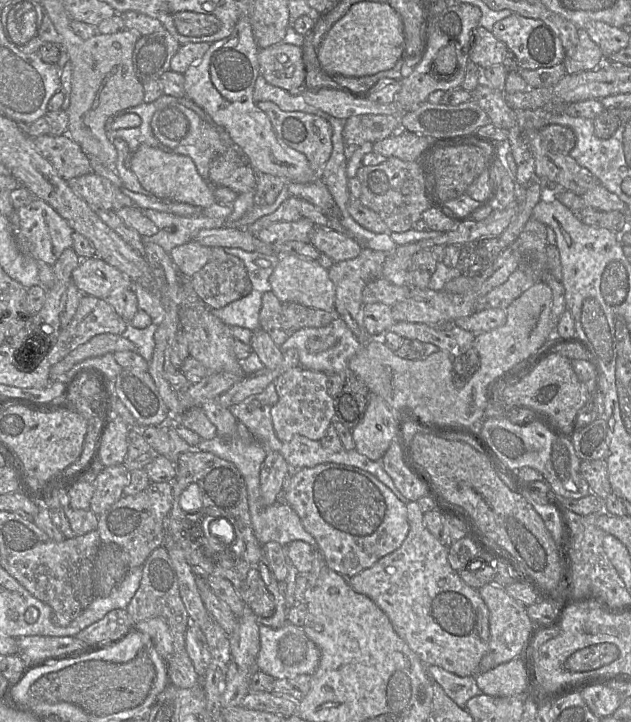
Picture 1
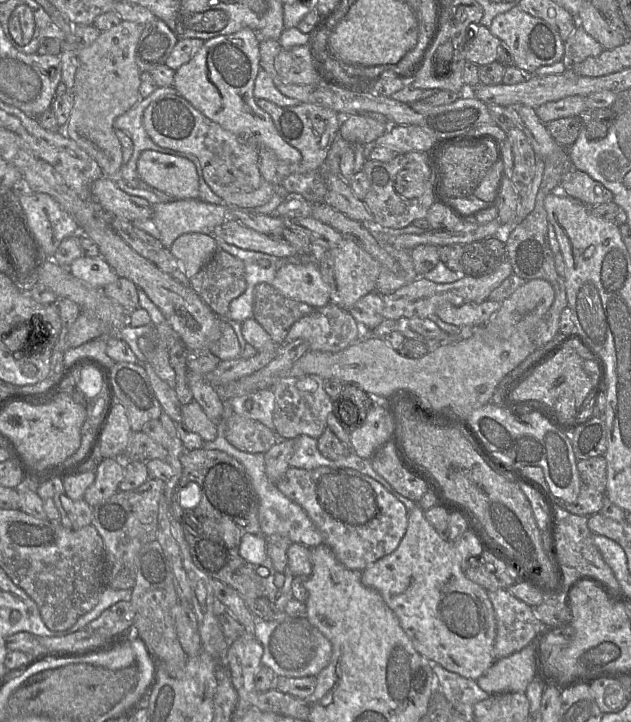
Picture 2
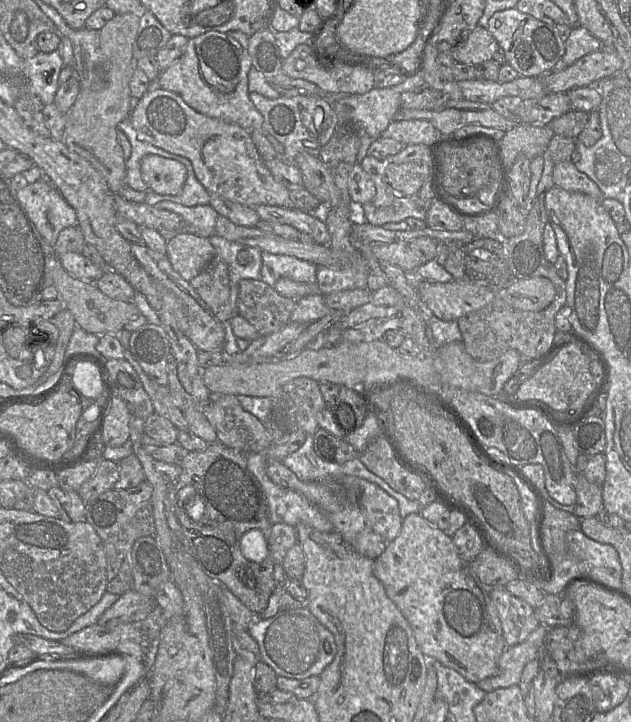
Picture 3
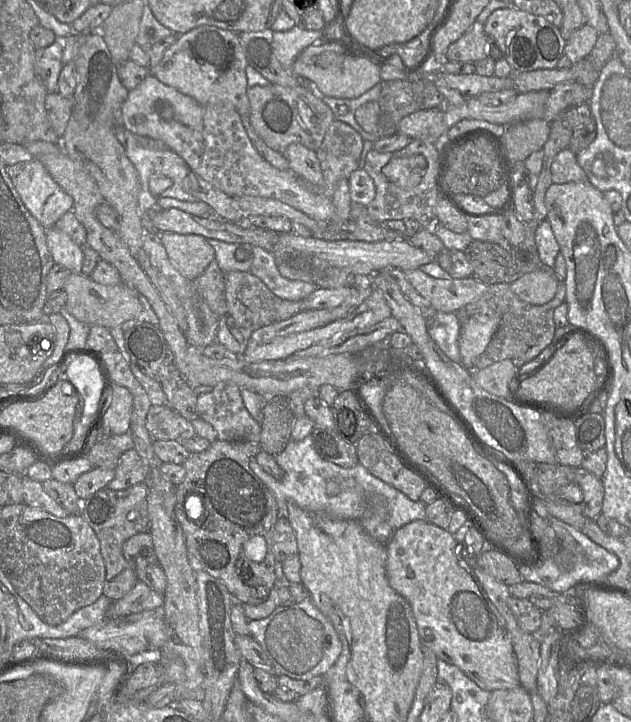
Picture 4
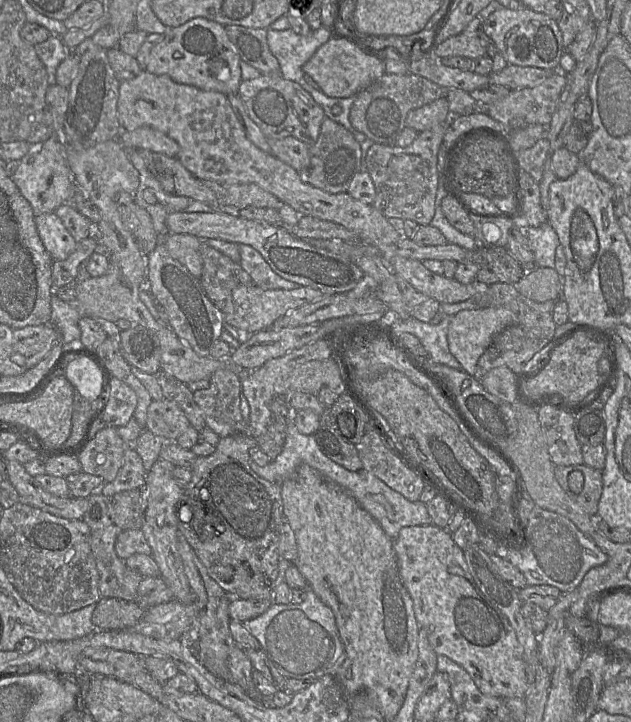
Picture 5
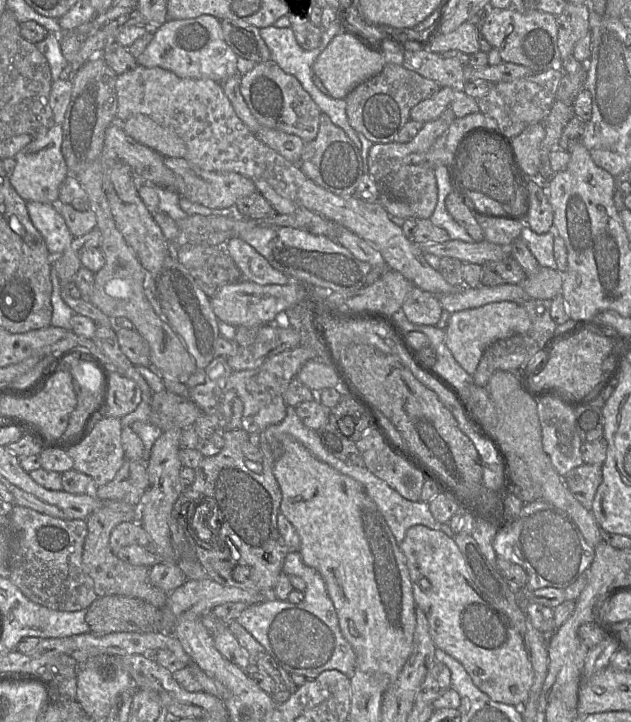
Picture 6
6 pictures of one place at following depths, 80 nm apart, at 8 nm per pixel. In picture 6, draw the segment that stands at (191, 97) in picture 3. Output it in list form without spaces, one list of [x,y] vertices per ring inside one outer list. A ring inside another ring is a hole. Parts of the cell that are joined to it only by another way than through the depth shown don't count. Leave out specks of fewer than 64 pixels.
[[[214,16],[168,20],[152,31],[152,41],[136,59],[138,65],[163,68],[181,78],[210,79],[216,83],[223,83],[238,72],[238,55],[225,42],[220,20]]]

